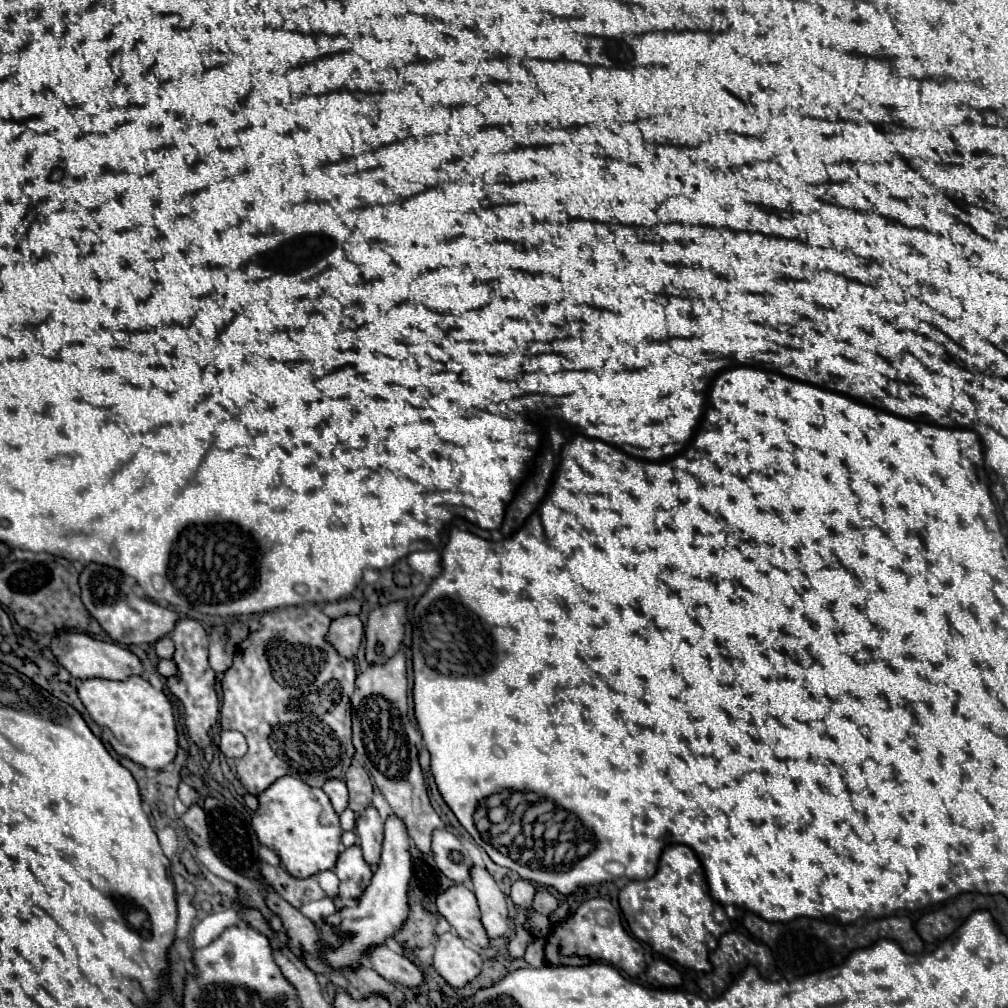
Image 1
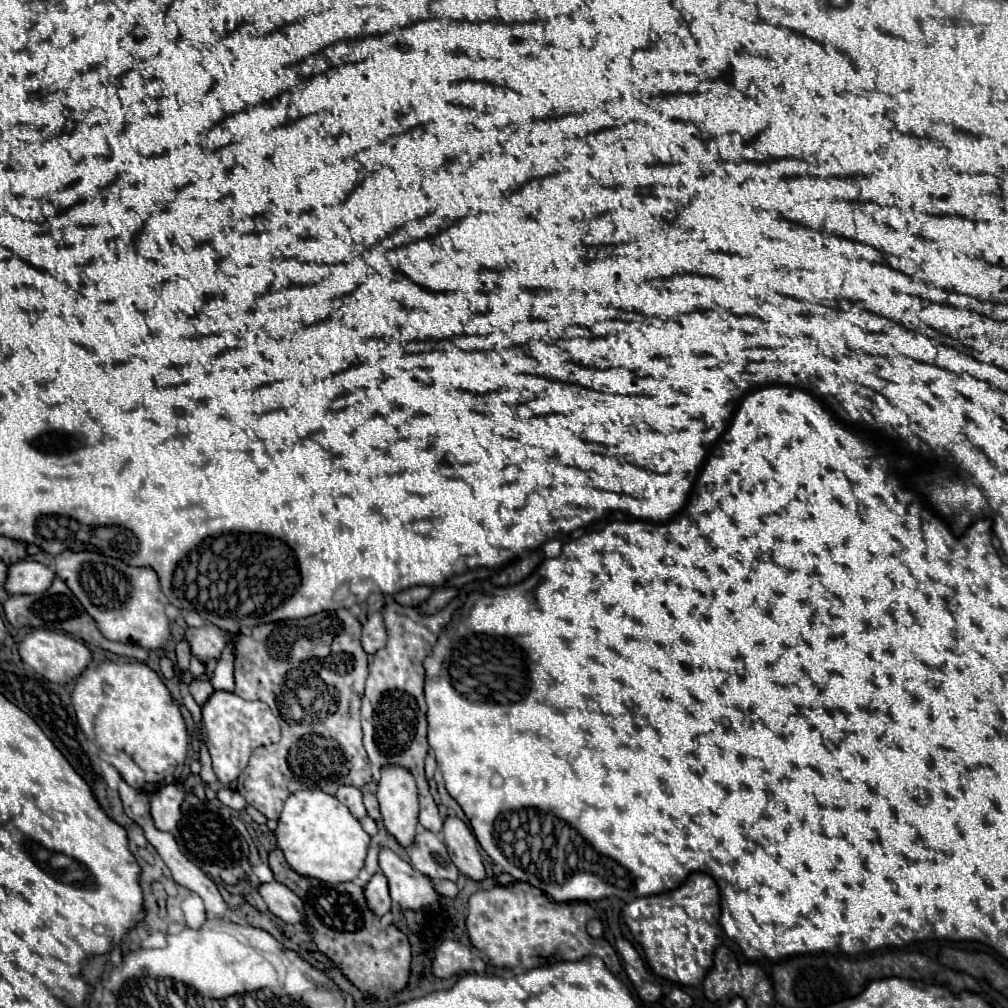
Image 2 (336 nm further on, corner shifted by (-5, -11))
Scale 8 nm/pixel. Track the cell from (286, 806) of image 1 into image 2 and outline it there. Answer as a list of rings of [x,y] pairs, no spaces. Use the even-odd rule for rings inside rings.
[[[303,789],[289,795],[279,827],[275,831],[277,845],[281,847],[287,863],[305,877],[315,877],[327,883],[353,881],[365,865],[371,837],[363,831],[361,823],[341,805],[333,795],[319,789]]]

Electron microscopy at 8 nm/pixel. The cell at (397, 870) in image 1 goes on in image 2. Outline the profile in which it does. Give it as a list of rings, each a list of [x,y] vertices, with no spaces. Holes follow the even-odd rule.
[[[381,767],[377,799],[387,831],[395,835],[403,847],[411,845],[419,823],[419,803],[413,775],[405,771],[405,767]]]

